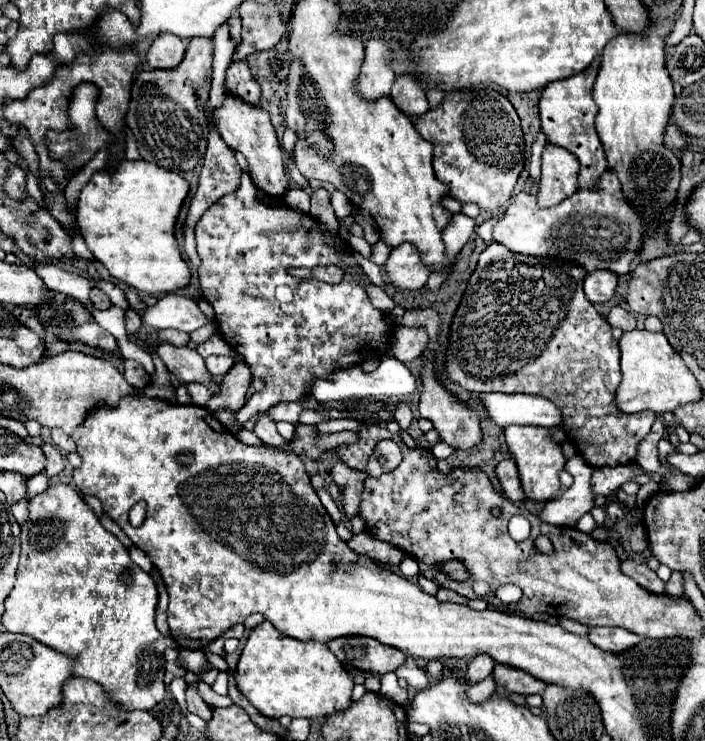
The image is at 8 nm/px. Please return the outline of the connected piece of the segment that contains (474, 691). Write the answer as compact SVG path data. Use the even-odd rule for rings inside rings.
M488 676L488 678L484 678L482 682L478 682L476 686L472 686L472 688L468 690L468 696L470 696L472 702L482 702L484 698L488 698L488 696L494 692L494 688L496 688L494 678Z

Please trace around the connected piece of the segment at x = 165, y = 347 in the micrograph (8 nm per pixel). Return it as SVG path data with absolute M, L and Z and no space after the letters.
M162 342L156 346L156 352L160 356L160 360L166 364L166 368L184 384L190 382L204 382L212 388L212 392L216 394L216 390L220 390L220 386L212 380L212 376L208 376L208 370L204 366L204 358L188 346L172 346L168 342Z

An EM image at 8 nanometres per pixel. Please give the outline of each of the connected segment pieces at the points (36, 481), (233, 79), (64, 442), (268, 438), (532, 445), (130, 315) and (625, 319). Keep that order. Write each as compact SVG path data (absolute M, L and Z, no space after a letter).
M40 472L40 474L32 476L32 478L28 480L28 500L34 498L36 494L44 492L44 490L48 488L48 480L50 480L50 478L46 476L46 472Z
M232 62L226 72L226 90L228 94L252 104L260 106L260 86L250 76L246 62Z
M52 430L52 440L54 444L62 450L62 452L74 452L76 450L76 444L70 436L66 436L62 430Z
M260 414L256 418L256 428L254 428L256 436L264 442L270 444L272 448L280 448L280 444L284 444L284 438L278 434L274 420L268 414Z
M512 424L504 428L506 444L512 452L512 456L518 456L518 472L522 480L522 488L530 500L550 500L560 490L558 474L564 470L566 456L562 452L562 446L552 440L552 434L548 428L542 426L518 426Z
M128 308L126 314L124 314L124 322L126 322L126 332L128 332L128 336L132 336L132 338L140 338L140 334L138 334L138 330L140 330L140 326L142 326L140 314L138 314L136 310Z
M614 306L610 310L610 314L608 314L608 324L616 326L616 328L622 328L624 332L628 332L628 330L636 328L636 318L628 310L624 310L622 306Z

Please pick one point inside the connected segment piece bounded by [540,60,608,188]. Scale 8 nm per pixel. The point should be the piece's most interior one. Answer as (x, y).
(567, 111)

